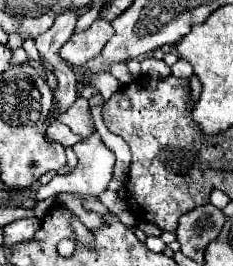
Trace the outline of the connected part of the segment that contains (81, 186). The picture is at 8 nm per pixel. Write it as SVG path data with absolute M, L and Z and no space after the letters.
M93 132L93 134L91 134L89 138L85 138L83 142L75 144L73 150L75 150L75 154L77 154L77 158L79 158L77 168L75 168L71 174L55 176L49 184L41 186L41 188L37 190L37 194L33 196L35 200L45 200L49 190L53 192L53 196L57 196L57 194L61 194L61 192L67 192L67 194L79 196L81 200L87 200L89 196L95 196L95 198L97 198L97 196L101 196L101 192L105 192L107 184L109 184L111 178L113 178L113 164L115 164L115 156L113 156L113 152L101 142L101 138L99 138L97 132Z

